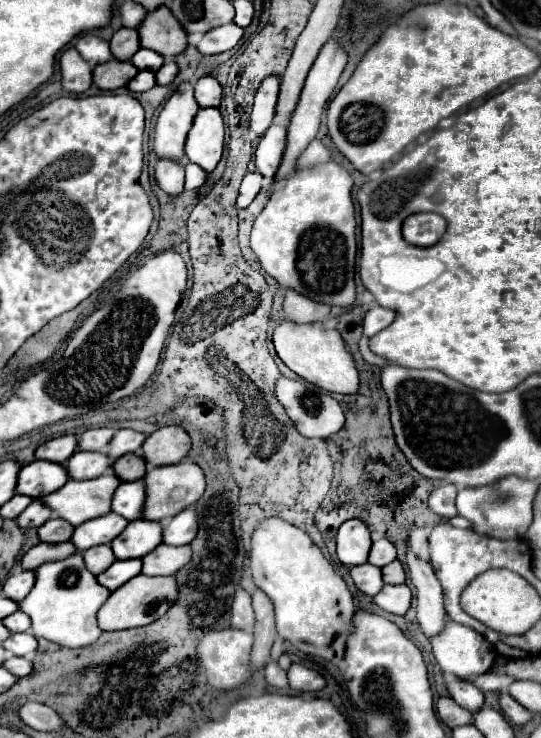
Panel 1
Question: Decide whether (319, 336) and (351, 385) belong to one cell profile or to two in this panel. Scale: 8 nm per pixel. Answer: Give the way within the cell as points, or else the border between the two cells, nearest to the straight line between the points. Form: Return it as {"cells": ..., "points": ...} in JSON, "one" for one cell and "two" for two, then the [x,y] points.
{"cells":"one","points":[[338,362]]}

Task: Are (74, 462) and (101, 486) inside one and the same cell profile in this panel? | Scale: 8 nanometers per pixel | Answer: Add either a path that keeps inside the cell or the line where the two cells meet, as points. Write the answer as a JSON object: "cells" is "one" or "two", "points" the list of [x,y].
{"cells":"two","points":[[69,479],[75,479],[76,481],[93,479],[97,476],[100,476],[102,473],[105,473],[106,471],[108,471],[108,469],[112,468]]}

